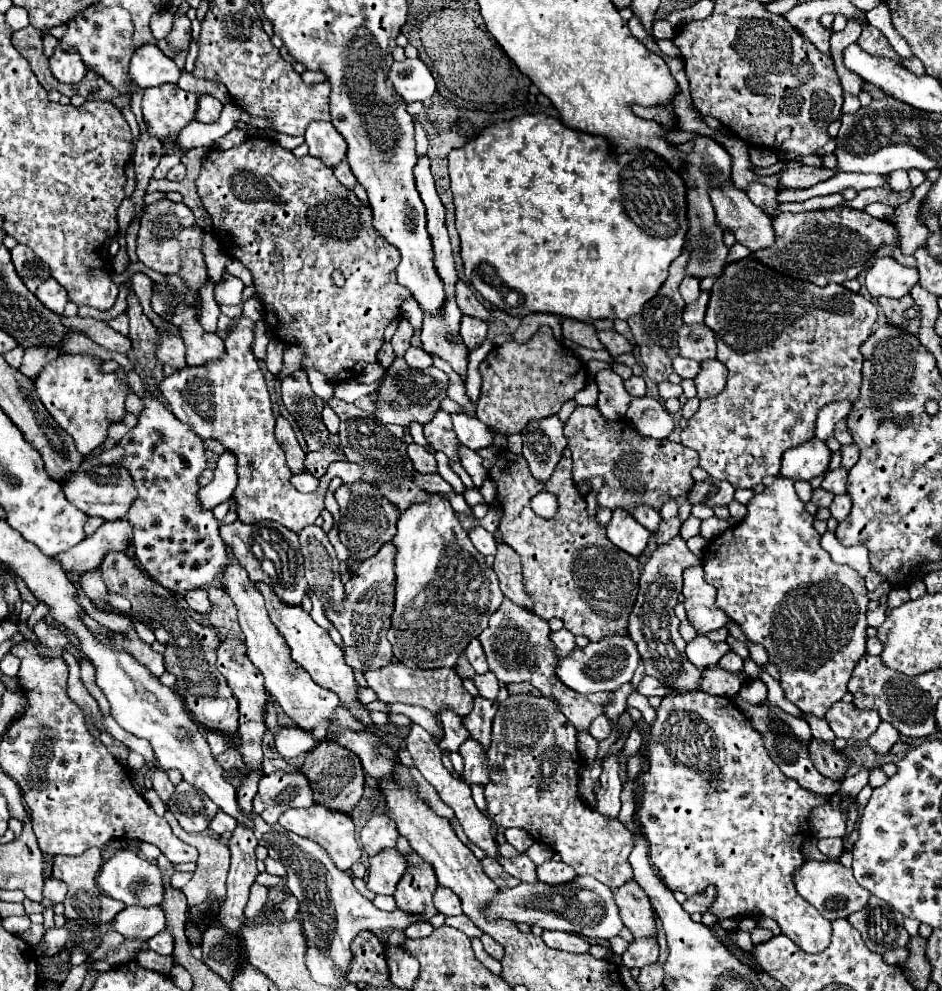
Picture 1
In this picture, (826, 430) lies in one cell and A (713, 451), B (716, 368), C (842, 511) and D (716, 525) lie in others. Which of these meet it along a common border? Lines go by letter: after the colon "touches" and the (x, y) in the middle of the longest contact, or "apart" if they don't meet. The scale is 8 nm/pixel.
A: touches (825, 405)
B: apart
C: apart
D: apart

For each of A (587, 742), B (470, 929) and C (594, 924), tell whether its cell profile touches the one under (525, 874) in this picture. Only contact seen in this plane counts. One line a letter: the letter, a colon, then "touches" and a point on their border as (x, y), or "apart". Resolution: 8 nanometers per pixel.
A: apart
B: apart
C: touches (529, 883)

